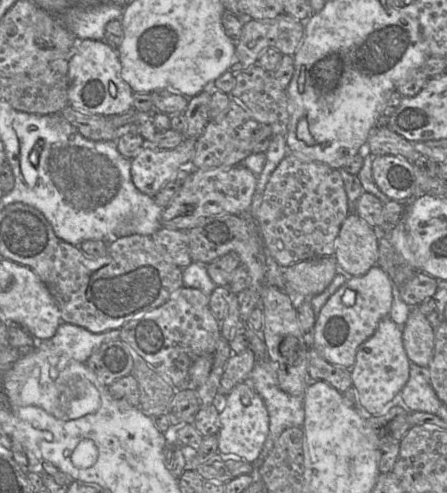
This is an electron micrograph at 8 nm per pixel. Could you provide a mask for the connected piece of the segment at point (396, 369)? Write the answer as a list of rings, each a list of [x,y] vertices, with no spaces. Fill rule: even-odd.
[[[391,317],[382,319],[374,334],[358,348],[351,376],[359,404],[372,416],[383,414],[395,396],[401,394],[410,376],[410,360],[403,344],[403,327]]]

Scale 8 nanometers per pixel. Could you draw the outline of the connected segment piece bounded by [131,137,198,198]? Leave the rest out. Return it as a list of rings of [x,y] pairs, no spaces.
[[[186,138],[173,149],[158,149],[146,143],[131,160],[131,177],[135,187],[153,198],[180,168],[188,167],[198,138]]]

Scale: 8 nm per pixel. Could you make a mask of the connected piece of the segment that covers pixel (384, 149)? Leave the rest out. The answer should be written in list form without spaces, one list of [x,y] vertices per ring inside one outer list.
[[[388,125],[383,127],[374,127],[365,149],[361,152],[363,157],[366,155],[395,155],[410,160],[416,161],[421,154],[419,154],[413,146],[413,143],[405,139],[400,134],[392,131]]]

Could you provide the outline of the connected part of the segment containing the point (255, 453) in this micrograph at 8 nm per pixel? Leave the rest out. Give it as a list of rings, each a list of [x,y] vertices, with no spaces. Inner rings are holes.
[[[250,377],[249,380],[237,384],[227,395],[226,406],[219,413],[219,422],[219,452],[253,464],[259,457],[269,433],[269,413],[263,399],[252,387]]]

